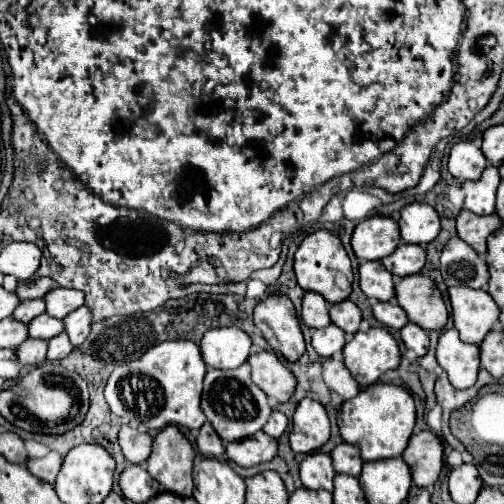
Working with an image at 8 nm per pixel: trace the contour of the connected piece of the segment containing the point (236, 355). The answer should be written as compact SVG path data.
M240 328L208 330L200 342L202 358L208 368L238 368L250 356L252 340Z

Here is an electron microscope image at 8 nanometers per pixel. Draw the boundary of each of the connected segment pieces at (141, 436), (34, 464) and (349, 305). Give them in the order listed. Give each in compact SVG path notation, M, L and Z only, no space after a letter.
M130 426L120 428L118 442L128 464L144 464L152 452L152 436Z
M48 452L44 458L30 458L26 462L26 468L38 476L40 480L54 484L56 476L60 472L60 464L62 464L62 456L58 452Z
M344 300L340 304L330 306L330 318L332 318L332 324L342 328L346 334L356 334L362 320L362 312L354 302Z

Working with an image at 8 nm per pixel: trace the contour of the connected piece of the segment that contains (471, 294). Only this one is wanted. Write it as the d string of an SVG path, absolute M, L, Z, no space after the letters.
M454 286L448 288L448 292L460 340L480 344L500 316L500 308L494 298L486 290L472 290L466 286Z

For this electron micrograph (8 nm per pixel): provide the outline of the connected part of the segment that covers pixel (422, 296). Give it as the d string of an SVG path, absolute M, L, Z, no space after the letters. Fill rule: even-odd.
M412 274L396 284L396 300L406 310L410 322L424 330L442 330L448 322L448 310L434 280L426 274Z

